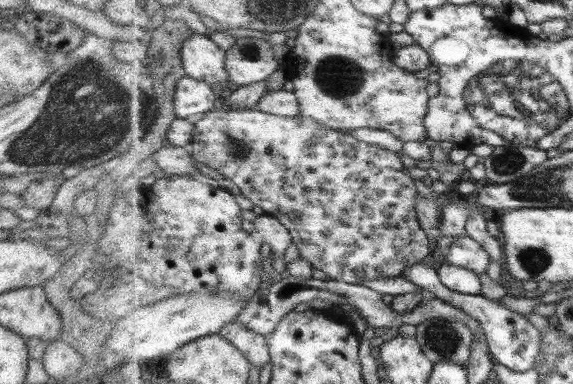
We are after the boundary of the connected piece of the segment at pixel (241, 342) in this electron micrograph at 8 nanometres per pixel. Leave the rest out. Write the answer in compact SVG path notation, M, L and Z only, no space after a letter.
M238 320L230 322L224 326L218 335L226 338L230 343L248 356L254 368L260 368L271 361L267 336L262 336L258 332L248 330L246 326Z

